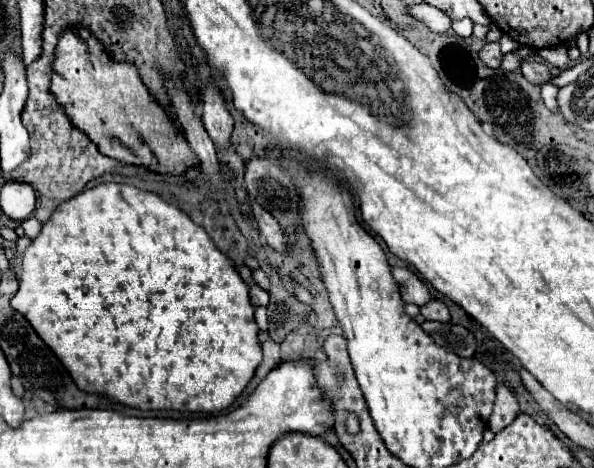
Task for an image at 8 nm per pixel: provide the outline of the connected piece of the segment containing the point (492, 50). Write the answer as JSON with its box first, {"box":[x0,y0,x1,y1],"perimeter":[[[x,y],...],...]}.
{"box":[480,43,502,69],"perimeter":[[[486,43],[480,51],[480,59],[492,67],[492,69],[498,69],[500,63],[502,63],[502,51],[500,51],[500,45],[498,43]]]}

